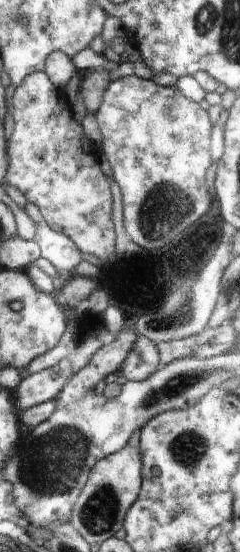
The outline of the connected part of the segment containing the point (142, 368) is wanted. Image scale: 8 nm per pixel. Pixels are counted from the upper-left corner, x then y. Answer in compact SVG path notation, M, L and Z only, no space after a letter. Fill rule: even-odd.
M138 336L124 358L119 374L121 380L139 382L153 374L159 367L157 345L147 337Z

